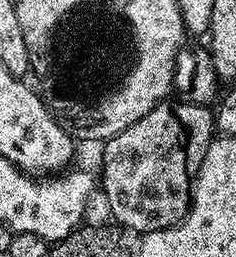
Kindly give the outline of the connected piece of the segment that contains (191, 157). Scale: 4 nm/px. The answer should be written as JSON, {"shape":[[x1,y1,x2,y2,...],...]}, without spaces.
{"shape":[[167,99,161,101,156,107,152,107,152,111,148,111,148,115,144,115,144,119,136,119,136,123,132,123,132,127,124,127,124,131,120,131,120,135,110,137,102,146,102,173,106,176,106,182,101,182,100,189,106,192,106,205,110,208,110,213,115,222,121,228,127,231,133,231,135,234,141,235,151,233,152,231,160,231,161,229,170,229,173,225,179,225,181,221,189,213,192,204,192,194,194,191,194,179,198,168,202,165,202,160,206,154,206,148,210,145,212,138,215,136,215,114,206,109,205,104,194,101,174,101,175,99]]}

